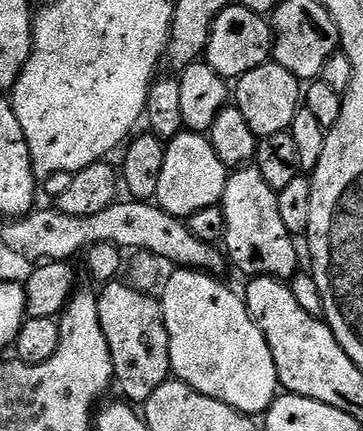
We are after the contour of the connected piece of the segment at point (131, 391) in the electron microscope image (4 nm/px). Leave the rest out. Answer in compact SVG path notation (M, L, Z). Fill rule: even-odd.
M120 279L101 289L104 290L98 293L98 315L102 319L102 331L106 331L106 343L110 343L115 384L118 389L120 385L129 402L143 403L162 387L162 383L170 380L172 373L170 343L161 302L153 294L136 290Z

